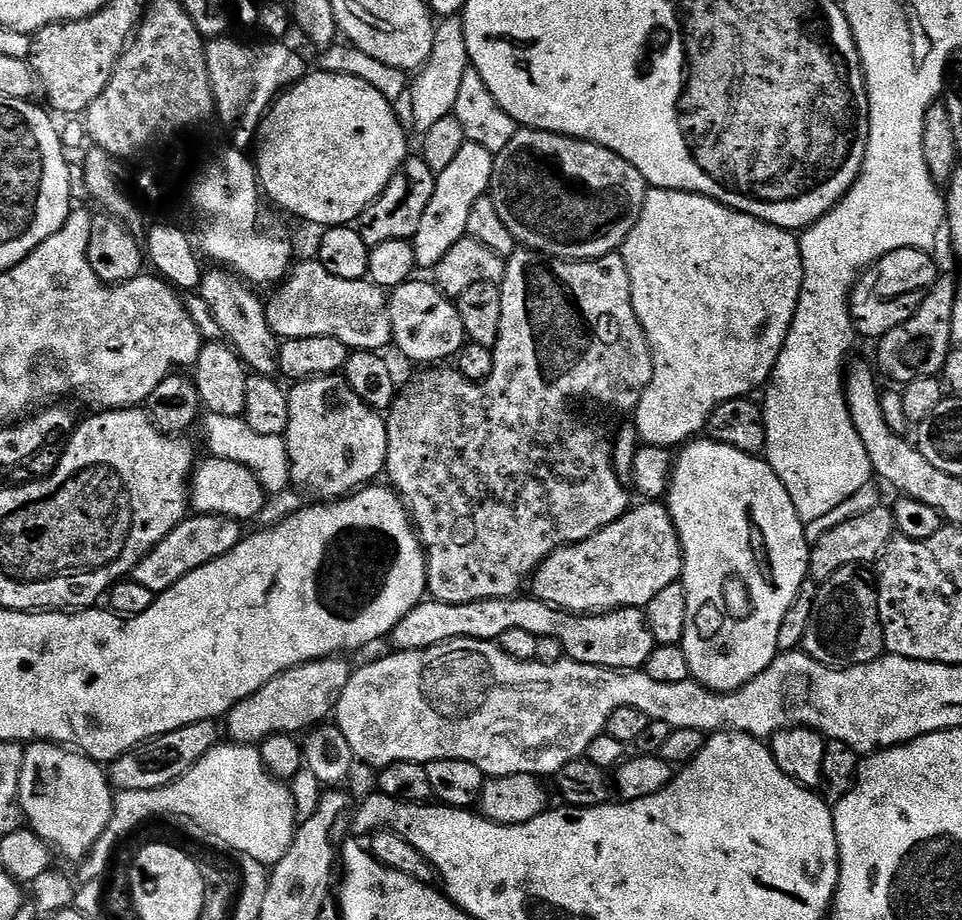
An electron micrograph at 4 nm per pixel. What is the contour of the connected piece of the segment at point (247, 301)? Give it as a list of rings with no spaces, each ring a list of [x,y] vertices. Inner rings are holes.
[[[228,270],[203,273],[198,293],[209,303],[210,312],[222,328],[224,340],[236,351],[245,368],[258,376],[275,377],[280,370],[280,337],[270,330],[265,301],[255,296],[253,289]]]

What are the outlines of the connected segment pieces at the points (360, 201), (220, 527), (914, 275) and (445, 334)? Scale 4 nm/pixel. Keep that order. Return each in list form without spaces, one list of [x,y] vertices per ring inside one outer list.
[[[316,70],[316,73],[305,75],[304,79],[292,85],[273,103],[268,109],[260,126],[258,133],[258,148],[260,153],[255,153],[254,163],[260,181],[263,195],[268,196],[280,208],[285,208],[292,216],[297,216],[300,220],[305,220],[308,224],[320,224],[321,229],[336,228],[340,224],[349,226],[355,225],[373,202],[386,190],[390,178],[404,165],[404,161],[409,159],[408,136],[404,133],[404,128],[400,125],[400,120],[396,117],[394,104],[382,96],[369,82],[364,82],[360,78],[350,77],[346,74],[330,73],[323,70]]]
[[[189,515],[181,524],[174,526],[154,550],[150,550],[140,559],[138,566],[130,573],[130,578],[138,586],[146,586],[154,594],[170,590],[174,582],[182,582],[186,574],[214,562],[214,558],[222,558],[222,554],[230,554],[234,546],[242,539],[241,521],[224,516]]]
[[[922,248],[894,250],[864,269],[850,297],[852,324],[861,337],[884,336],[894,326],[902,326],[922,306],[938,275],[935,262],[928,256],[931,255]]]
[[[413,278],[391,289],[388,309],[392,323],[392,344],[408,360],[420,366],[436,366],[460,355],[466,337],[455,303],[435,283]]]

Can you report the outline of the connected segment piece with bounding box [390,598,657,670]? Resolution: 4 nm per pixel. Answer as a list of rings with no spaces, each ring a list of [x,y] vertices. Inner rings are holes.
[[[431,598],[425,599],[398,626],[390,637],[391,646],[397,652],[426,650],[451,640],[499,641],[506,630],[527,630],[535,636],[549,636],[562,642],[565,657],[590,666],[617,670],[640,670],[655,650],[656,639],[646,626],[643,611],[638,608],[619,608],[613,612],[600,612],[597,616],[573,616],[561,612],[535,598],[510,600],[483,600],[469,604],[447,604]]]

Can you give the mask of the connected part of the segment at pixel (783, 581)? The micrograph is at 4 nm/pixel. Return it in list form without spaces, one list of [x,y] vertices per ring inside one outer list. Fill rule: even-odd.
[[[696,438],[679,449],[674,460],[672,482],[668,486],[666,507],[672,515],[674,526],[678,530],[680,545],[684,551],[684,575],[682,583],[686,590],[686,634],[684,635],[683,650],[686,662],[690,662],[692,679],[704,685],[712,692],[737,692],[744,688],[758,674],[762,674],[775,662],[780,647],[778,646],[778,630],[782,630],[782,618],[786,618],[786,610],[796,601],[800,587],[809,579],[808,554],[810,545],[804,536],[804,521],[798,518],[794,510],[794,502],[790,502],[790,494],[786,494],[786,486],[774,474],[767,459],[759,455],[751,456],[742,450],[734,450],[734,446],[719,444],[711,438]]]

